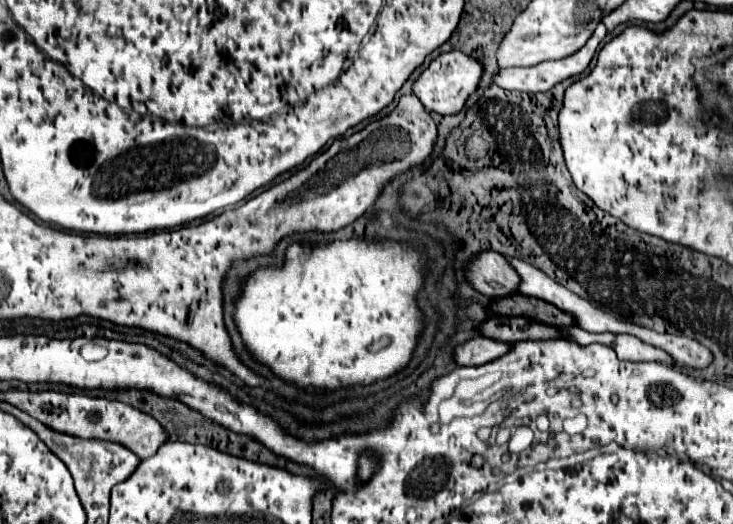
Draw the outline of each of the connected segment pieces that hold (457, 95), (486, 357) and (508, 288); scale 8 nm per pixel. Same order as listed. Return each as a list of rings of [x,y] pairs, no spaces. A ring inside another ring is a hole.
[[[449,51],[441,53],[437,59],[431,61],[431,65],[415,81],[413,93],[421,99],[427,111],[437,111],[439,115],[455,115],[463,109],[467,97],[479,87],[481,77],[483,77],[483,67],[481,63],[477,63],[477,59],[461,51]]]
[[[475,337],[469,343],[457,347],[455,361],[459,365],[483,365],[495,361],[511,351],[511,343],[501,343],[489,337]]]
[[[495,251],[479,253],[469,265],[467,277],[479,293],[495,299],[517,293],[517,283],[521,283],[517,271],[513,271],[507,259]]]

